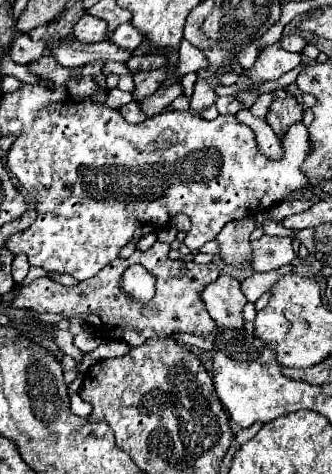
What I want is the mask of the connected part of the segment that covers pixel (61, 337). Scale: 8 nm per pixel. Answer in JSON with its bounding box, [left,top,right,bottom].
[54,329,84,363]

